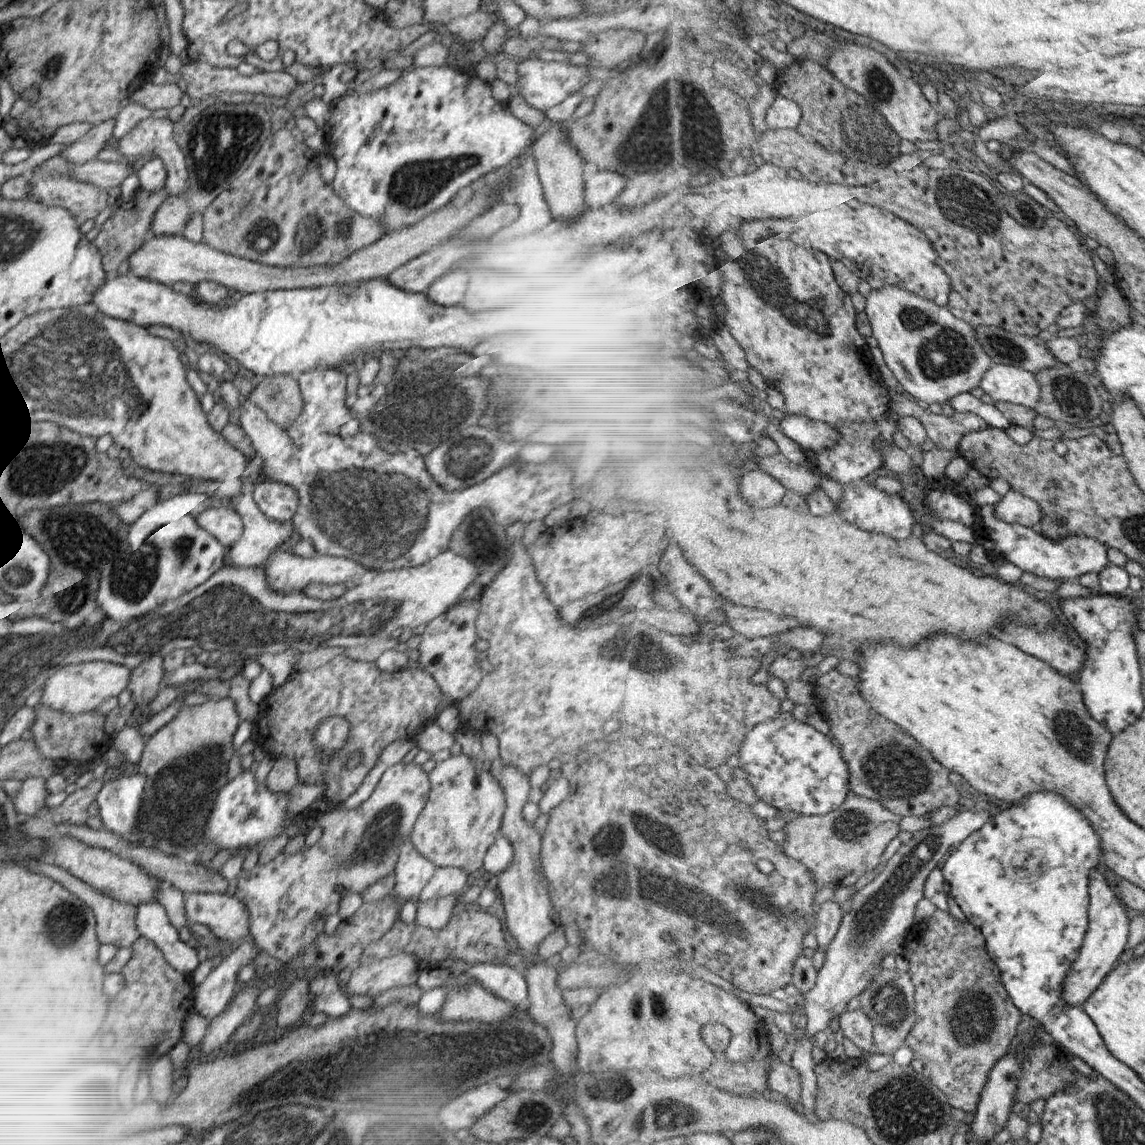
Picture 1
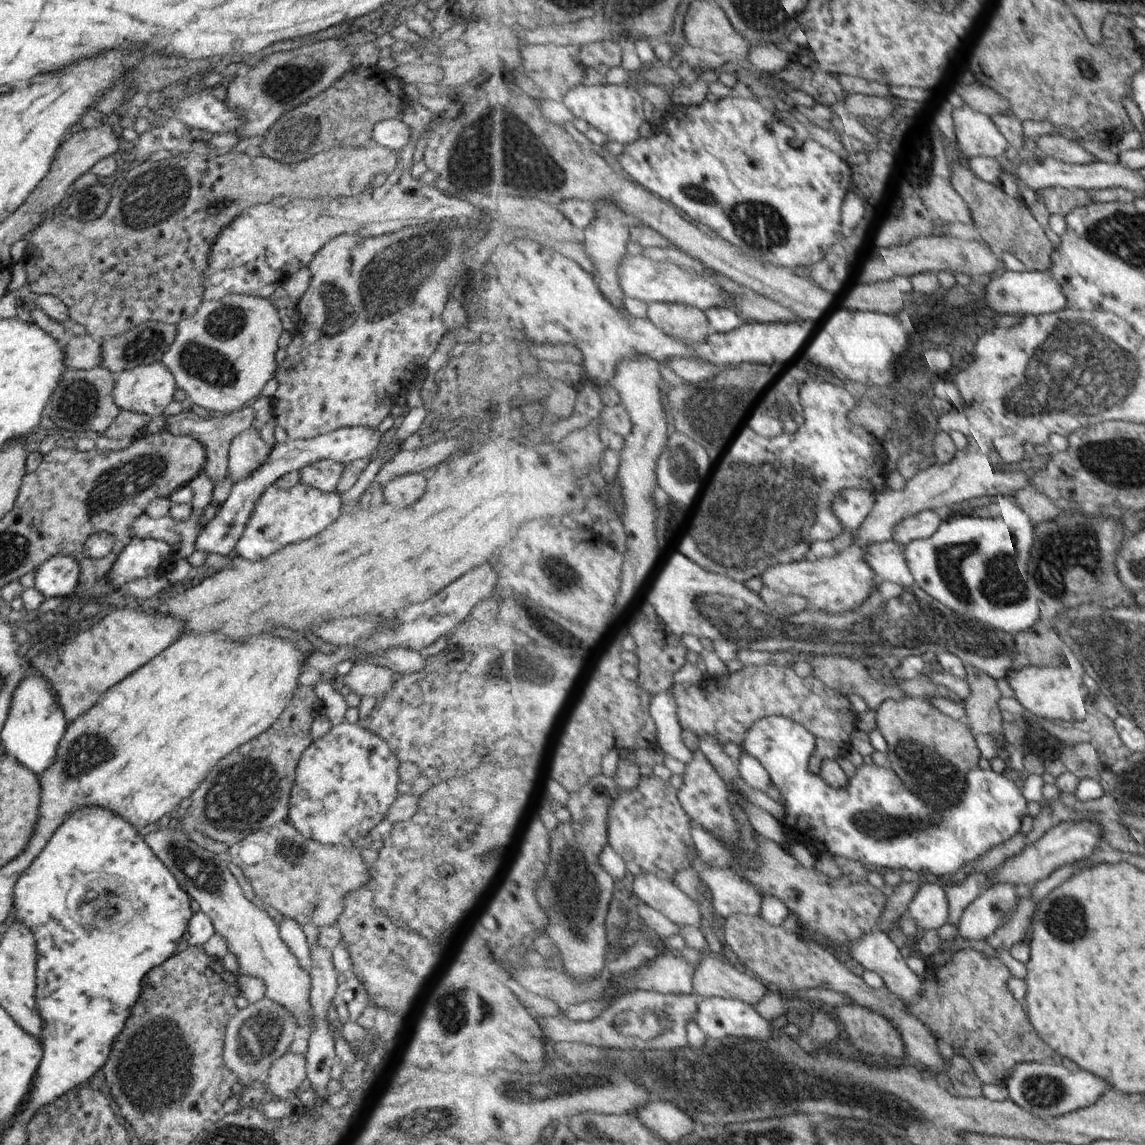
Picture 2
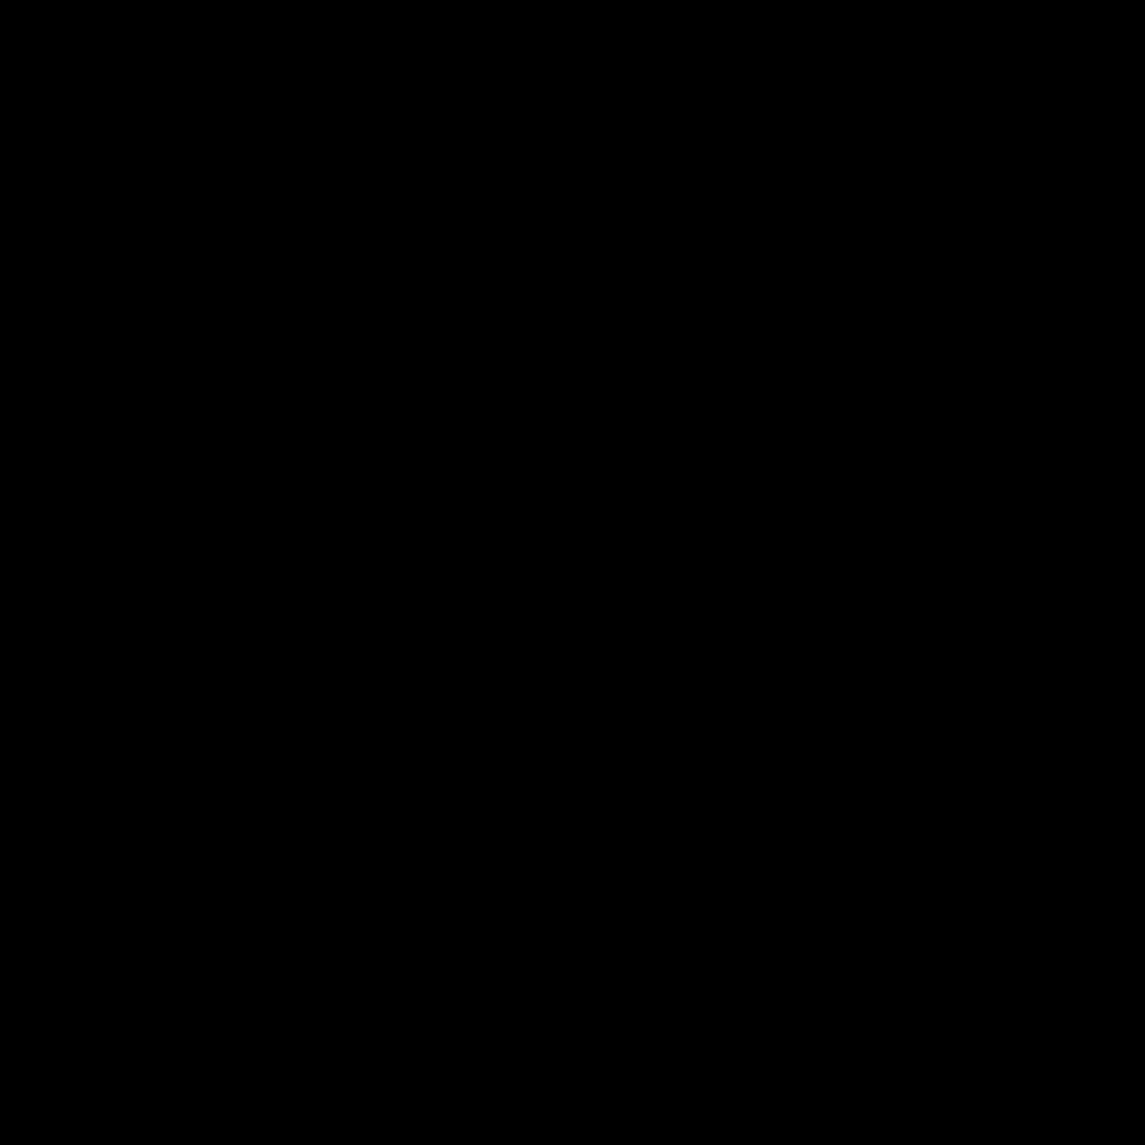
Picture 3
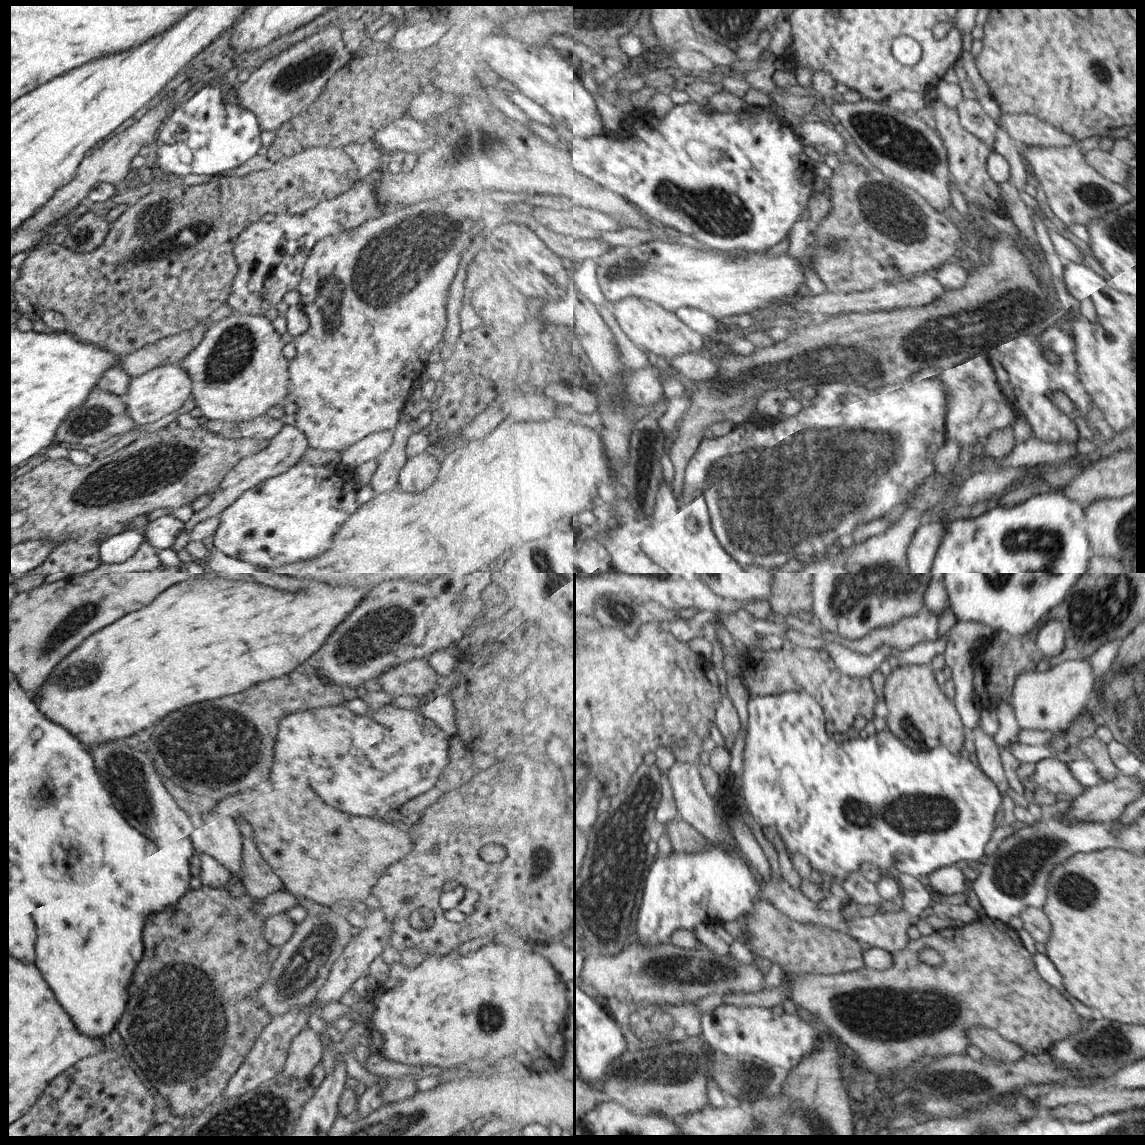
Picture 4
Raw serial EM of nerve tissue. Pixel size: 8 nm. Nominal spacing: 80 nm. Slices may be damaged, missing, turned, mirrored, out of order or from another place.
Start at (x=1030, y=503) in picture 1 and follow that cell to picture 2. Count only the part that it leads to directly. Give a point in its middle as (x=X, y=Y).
(x=182, y=536)

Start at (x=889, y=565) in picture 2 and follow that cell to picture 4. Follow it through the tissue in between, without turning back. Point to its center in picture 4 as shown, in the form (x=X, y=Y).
(x=924, y=553)

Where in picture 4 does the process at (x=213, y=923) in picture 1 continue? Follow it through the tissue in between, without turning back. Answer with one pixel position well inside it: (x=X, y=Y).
(x=949, y=881)

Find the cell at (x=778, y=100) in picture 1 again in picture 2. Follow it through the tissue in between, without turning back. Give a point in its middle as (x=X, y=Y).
(x=394, y=135)

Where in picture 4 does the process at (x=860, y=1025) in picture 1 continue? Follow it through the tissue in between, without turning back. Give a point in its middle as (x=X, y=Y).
(x=305, y=1052)

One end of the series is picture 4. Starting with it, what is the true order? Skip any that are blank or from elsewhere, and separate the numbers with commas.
4, 2, 1

